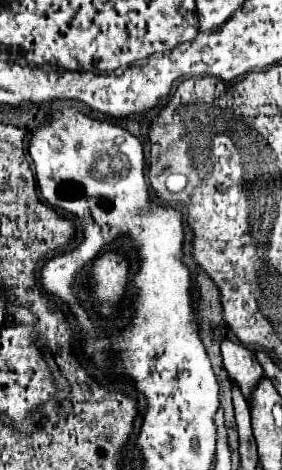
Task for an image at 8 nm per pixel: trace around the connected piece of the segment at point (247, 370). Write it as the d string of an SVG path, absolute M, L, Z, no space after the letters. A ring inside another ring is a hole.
M225 340L221 344L221 354L231 380L243 392L245 400L251 402L251 390L255 390L255 382L259 382L259 378L263 376L263 368L257 362L255 354L247 350L243 344L231 340Z

